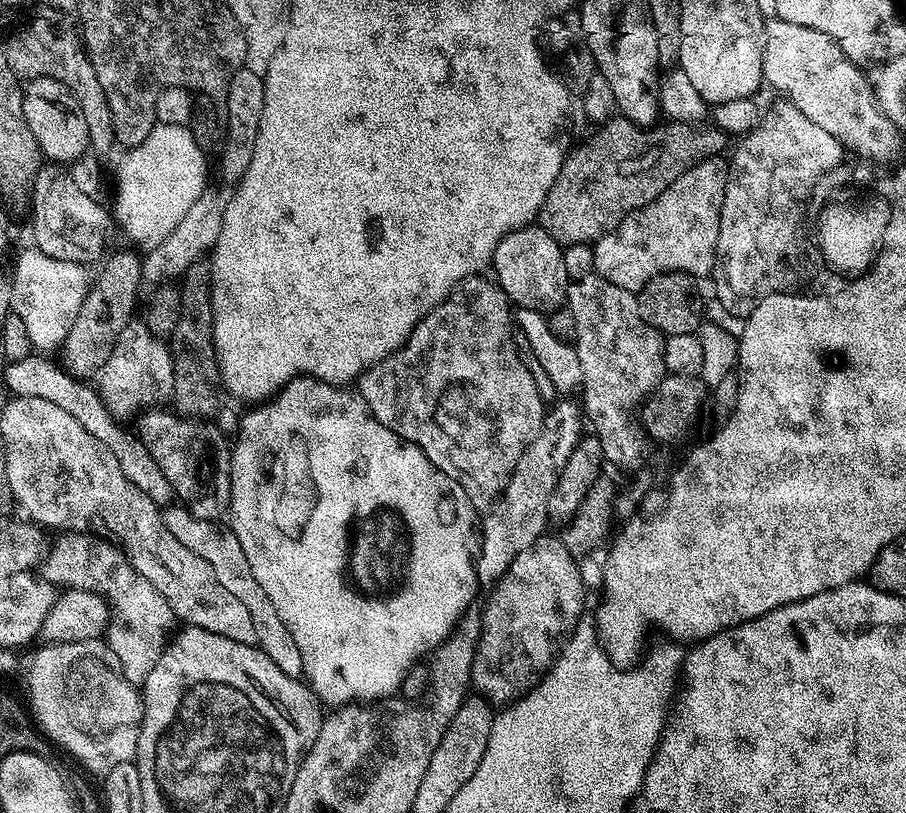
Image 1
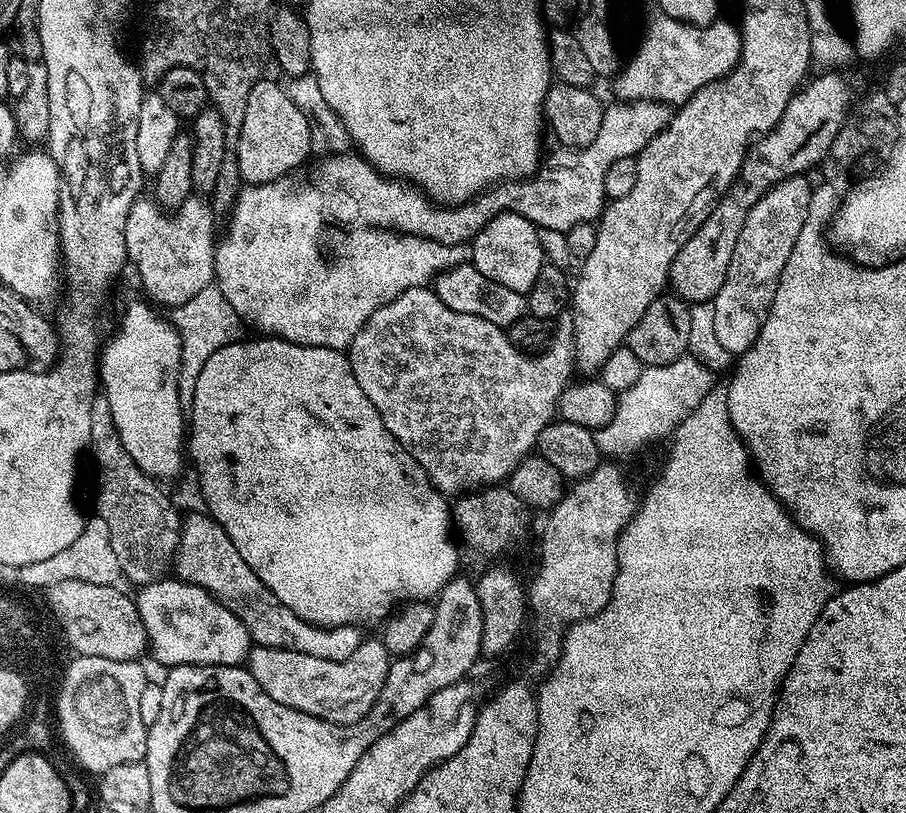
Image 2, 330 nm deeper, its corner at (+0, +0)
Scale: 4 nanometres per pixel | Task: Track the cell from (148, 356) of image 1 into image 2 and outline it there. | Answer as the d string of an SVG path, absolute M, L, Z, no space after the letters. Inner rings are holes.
M196 194L175 205L174 210L165 210L155 199L144 199L136 199L126 220L128 258L133 265L136 263L140 284L148 291L147 299L173 310L213 283L218 240L212 237L212 227L217 217L211 203Z

